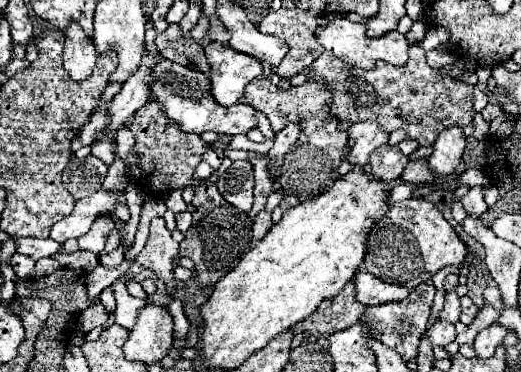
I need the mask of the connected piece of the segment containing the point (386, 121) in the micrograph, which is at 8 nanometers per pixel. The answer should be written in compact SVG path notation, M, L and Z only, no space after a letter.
M419 45L409 47L409 61L403 67L377 63L375 69L365 71L341 63L333 53L323 51L309 73L309 79L325 81L333 91L331 113L349 123L377 121L387 133L403 129L421 145L433 145L437 135L447 127L465 127L473 121L473 85L455 81L451 77L437 77L437 69L425 63L425 51Z

